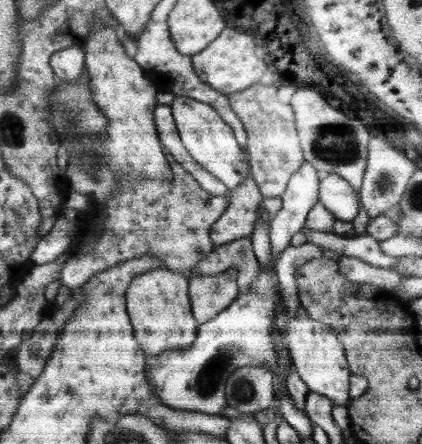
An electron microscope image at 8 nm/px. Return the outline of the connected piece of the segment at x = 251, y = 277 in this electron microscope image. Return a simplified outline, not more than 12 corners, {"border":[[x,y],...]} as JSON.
{"border":[[252,237],[215,246],[195,266],[213,276],[235,267],[243,294],[261,272]]}

